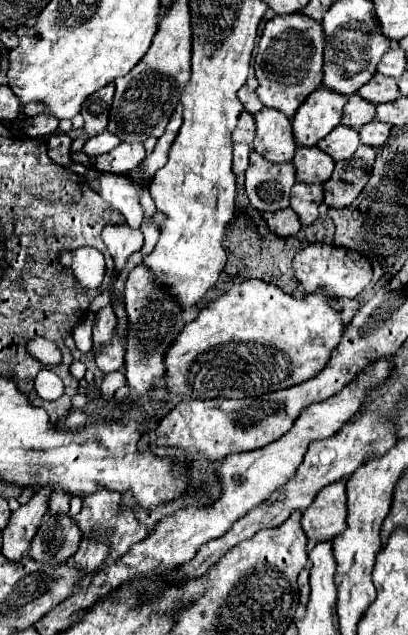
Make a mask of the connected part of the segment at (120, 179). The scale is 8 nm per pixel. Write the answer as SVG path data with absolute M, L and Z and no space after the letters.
M130 173L100 175L100 197L116 207L126 223L134 229L140 229L140 223L144 219L144 211L140 205L140 185L132 179Z

